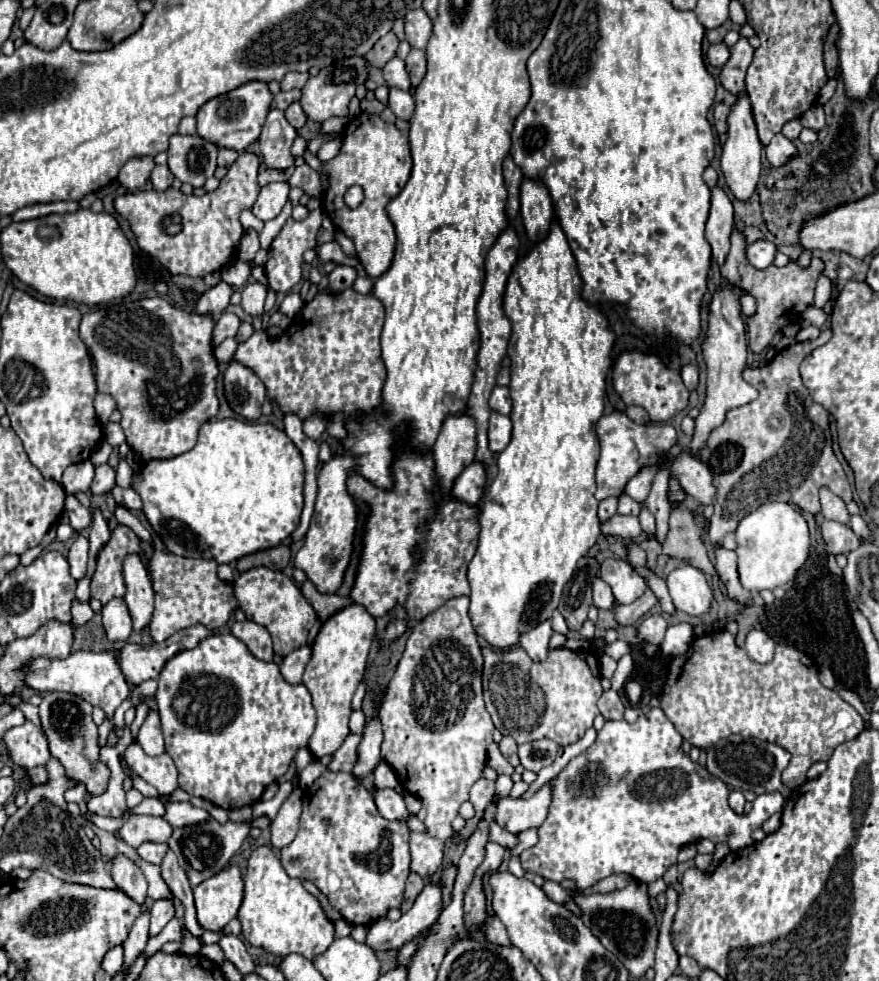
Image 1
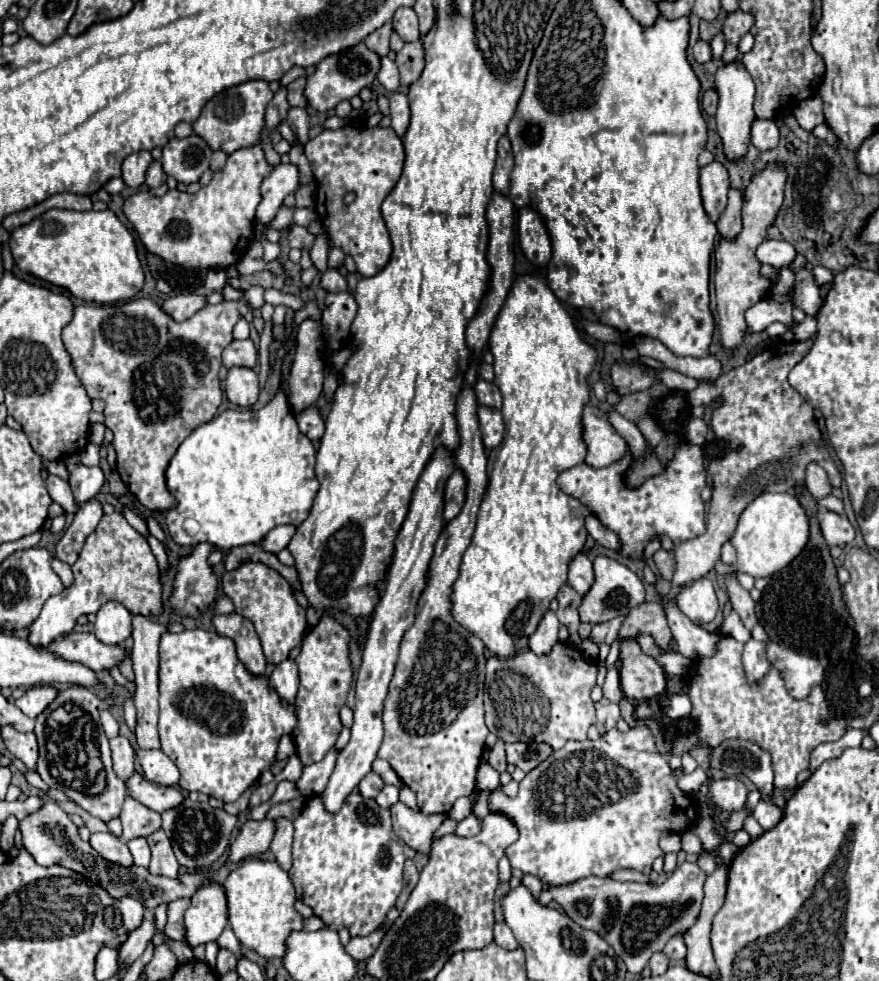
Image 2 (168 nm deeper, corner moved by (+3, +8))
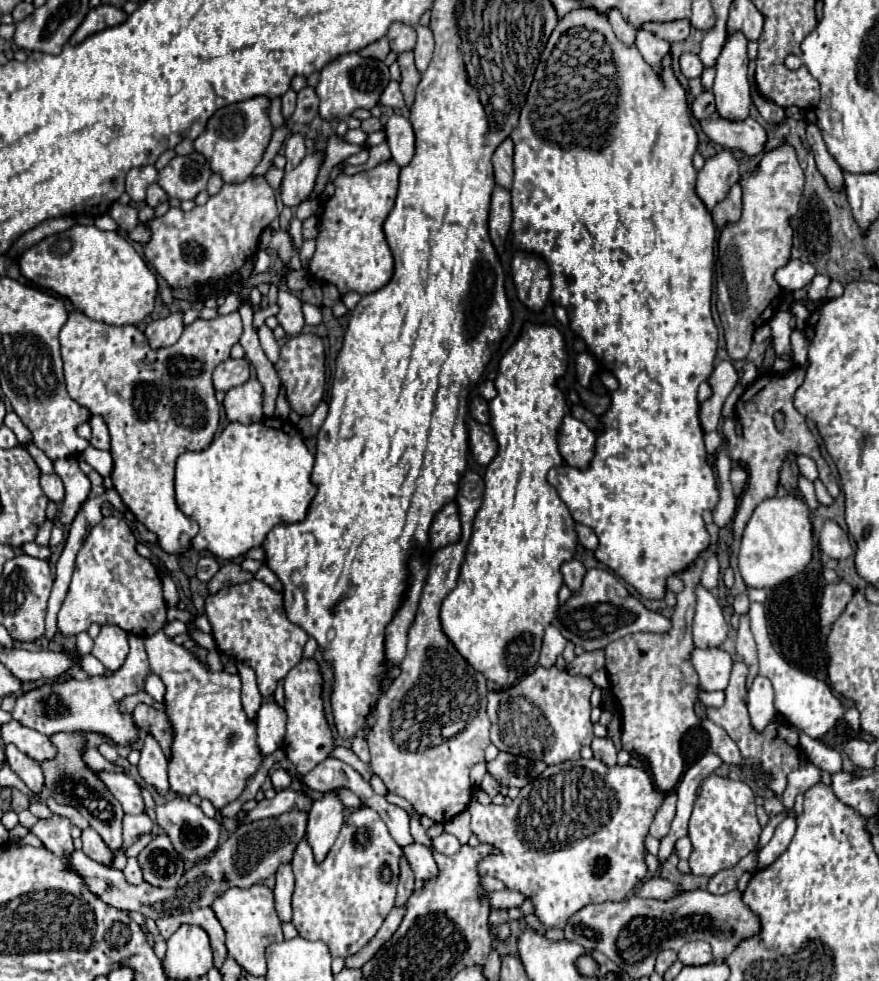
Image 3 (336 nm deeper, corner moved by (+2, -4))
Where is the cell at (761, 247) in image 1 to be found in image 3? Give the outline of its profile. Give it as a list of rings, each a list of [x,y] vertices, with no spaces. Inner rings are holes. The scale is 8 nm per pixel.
[[[789,260],[785,266],[775,270],[775,280],[783,288],[783,292],[793,292],[807,286],[813,276],[813,266],[803,260]]]

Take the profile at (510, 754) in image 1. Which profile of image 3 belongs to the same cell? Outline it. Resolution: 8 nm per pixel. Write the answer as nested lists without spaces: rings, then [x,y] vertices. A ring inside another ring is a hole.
[[[485,774],[485,778],[483,778],[483,782],[481,782],[481,788],[493,798],[493,796],[497,796],[499,792],[501,792],[501,784],[491,776],[491,774]]]

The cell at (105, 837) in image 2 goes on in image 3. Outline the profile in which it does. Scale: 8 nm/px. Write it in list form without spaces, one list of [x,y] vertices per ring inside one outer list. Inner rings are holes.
[[[93,828],[83,830],[81,840],[83,840],[83,852],[91,860],[95,860],[95,862],[99,862],[99,864],[103,864],[107,868],[113,868],[113,850],[109,850],[109,846],[105,846],[101,836]]]

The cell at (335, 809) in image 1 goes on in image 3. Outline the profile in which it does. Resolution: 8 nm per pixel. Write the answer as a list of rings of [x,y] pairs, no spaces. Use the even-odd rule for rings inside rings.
[[[367,806],[351,812],[333,848],[323,862],[317,862],[307,836],[293,852],[293,924],[301,938],[323,940],[333,958],[357,954],[381,928],[385,916],[395,906],[399,880],[399,858],[403,850],[393,842],[385,822]]]

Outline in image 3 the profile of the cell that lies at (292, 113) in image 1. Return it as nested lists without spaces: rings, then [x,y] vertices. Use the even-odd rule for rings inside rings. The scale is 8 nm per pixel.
[[[295,132],[287,138],[285,142],[285,158],[287,158],[287,166],[285,172],[293,170],[303,158],[307,156],[307,148],[305,148],[305,136],[301,132]]]

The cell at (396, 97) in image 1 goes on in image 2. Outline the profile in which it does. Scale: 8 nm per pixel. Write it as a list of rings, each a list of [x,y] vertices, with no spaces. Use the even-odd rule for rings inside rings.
[[[394,92],[390,96],[390,120],[392,120],[392,128],[394,132],[402,138],[408,130],[408,122],[410,122],[410,108],[408,108],[408,98],[400,92]]]

